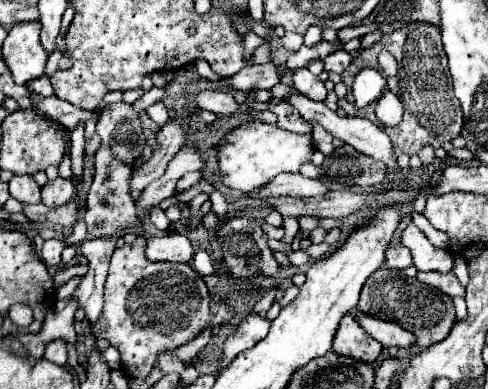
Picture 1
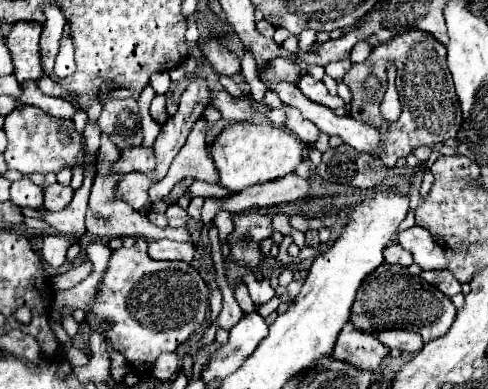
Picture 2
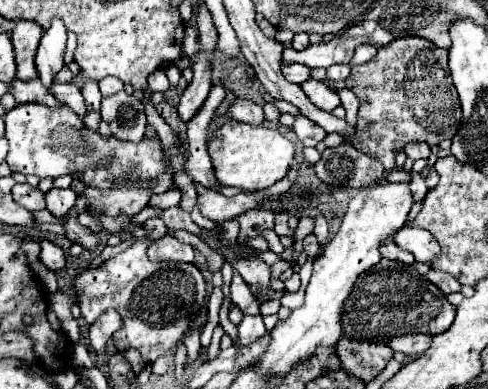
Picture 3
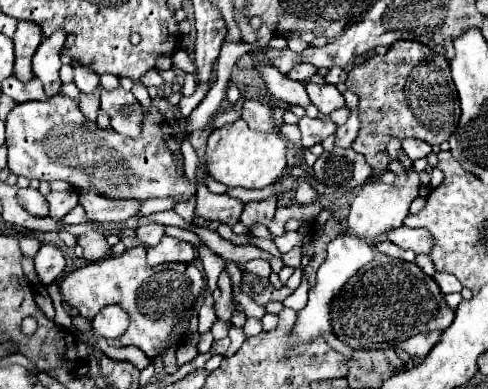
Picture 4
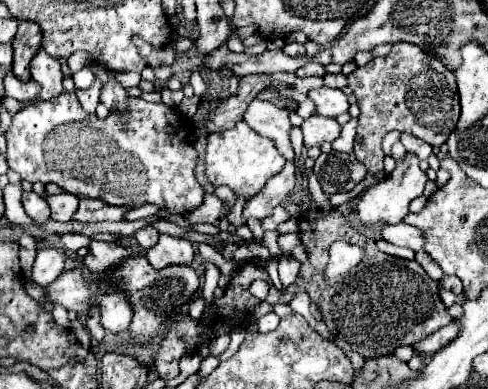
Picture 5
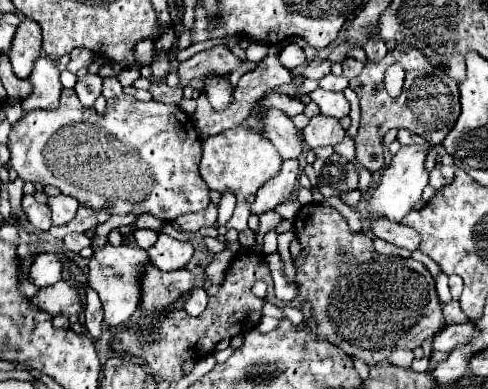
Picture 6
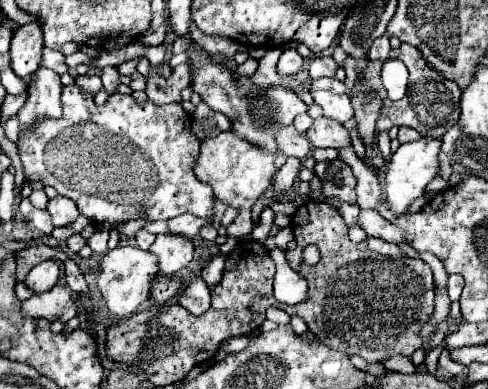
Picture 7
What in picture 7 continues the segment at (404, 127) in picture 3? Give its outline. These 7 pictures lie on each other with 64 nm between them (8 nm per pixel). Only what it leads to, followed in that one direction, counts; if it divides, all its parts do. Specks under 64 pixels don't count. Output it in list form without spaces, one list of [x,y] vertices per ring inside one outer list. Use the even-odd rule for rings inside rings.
[[[400,44],[400,48],[390,52],[390,58],[404,60],[406,68],[410,70],[408,90],[406,90],[402,100],[392,102],[390,98],[386,98],[386,90],[382,88],[382,82],[380,82],[380,70],[382,70],[382,62],[380,60],[368,62],[368,66],[364,68],[364,76],[360,80],[360,84],[370,90],[370,94],[366,96],[366,102],[372,96],[378,96],[382,100],[382,106],[384,106],[380,110],[378,120],[376,120],[374,142],[366,146],[366,156],[364,156],[364,162],[374,166],[374,168],[382,168],[384,166],[384,164],[380,164],[380,160],[384,160],[384,156],[382,156],[382,152],[378,148],[378,142],[376,142],[380,132],[390,130],[392,126],[408,126],[408,128],[418,130],[420,136],[428,136],[428,138],[438,138],[440,140],[444,136],[444,132],[448,132],[448,128],[452,128],[456,124],[458,114],[460,114],[460,88],[456,84],[452,84],[452,80],[440,76],[440,72],[432,70],[430,64],[420,56],[420,52],[416,48],[412,48],[410,44]]]

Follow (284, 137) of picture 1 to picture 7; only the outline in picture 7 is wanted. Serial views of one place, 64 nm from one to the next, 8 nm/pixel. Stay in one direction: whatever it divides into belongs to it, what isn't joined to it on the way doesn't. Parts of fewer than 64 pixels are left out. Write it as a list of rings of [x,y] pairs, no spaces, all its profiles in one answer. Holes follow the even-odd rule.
[[[234,130],[220,132],[220,136],[202,142],[200,156],[194,170],[202,182],[212,186],[214,196],[218,196],[224,204],[232,204],[238,210],[236,220],[226,228],[230,236],[242,238],[252,232],[254,226],[250,222],[250,208],[262,196],[262,192],[270,186],[270,178],[276,172],[274,160],[276,160],[276,154],[266,152],[266,148],[260,148],[258,144],[250,144],[248,140],[240,138]]]

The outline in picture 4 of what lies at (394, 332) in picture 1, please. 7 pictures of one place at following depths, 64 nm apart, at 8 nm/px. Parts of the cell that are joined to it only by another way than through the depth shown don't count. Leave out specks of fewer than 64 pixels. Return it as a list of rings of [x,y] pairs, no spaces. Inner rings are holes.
[[[442,332],[416,334],[416,336],[408,338],[408,340],[404,340],[402,344],[398,344],[396,348],[400,348],[400,350],[408,352],[412,358],[416,356],[418,360],[422,360],[422,358],[424,358],[424,354],[426,354],[426,352],[430,352],[430,348],[436,344],[436,340],[440,340],[440,334],[442,334]]]

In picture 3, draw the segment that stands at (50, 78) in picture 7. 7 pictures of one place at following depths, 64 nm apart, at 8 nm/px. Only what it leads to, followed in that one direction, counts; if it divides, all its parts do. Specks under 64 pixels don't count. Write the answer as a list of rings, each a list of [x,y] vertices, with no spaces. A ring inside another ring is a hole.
[[[52,18],[50,28],[44,32],[38,54],[36,54],[36,68],[40,74],[40,80],[44,86],[52,84],[52,78],[58,74],[62,68],[62,54],[66,48],[66,28],[60,18]]]

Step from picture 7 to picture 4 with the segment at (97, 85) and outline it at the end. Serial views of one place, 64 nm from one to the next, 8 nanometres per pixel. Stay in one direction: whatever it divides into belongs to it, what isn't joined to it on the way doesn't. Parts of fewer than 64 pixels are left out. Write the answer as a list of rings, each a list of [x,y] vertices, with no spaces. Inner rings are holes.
[[[98,86],[98,90],[92,96],[80,94],[80,110],[90,120],[96,120],[96,116],[98,116],[98,110],[100,110],[100,100],[98,98],[100,98],[100,86]]]

